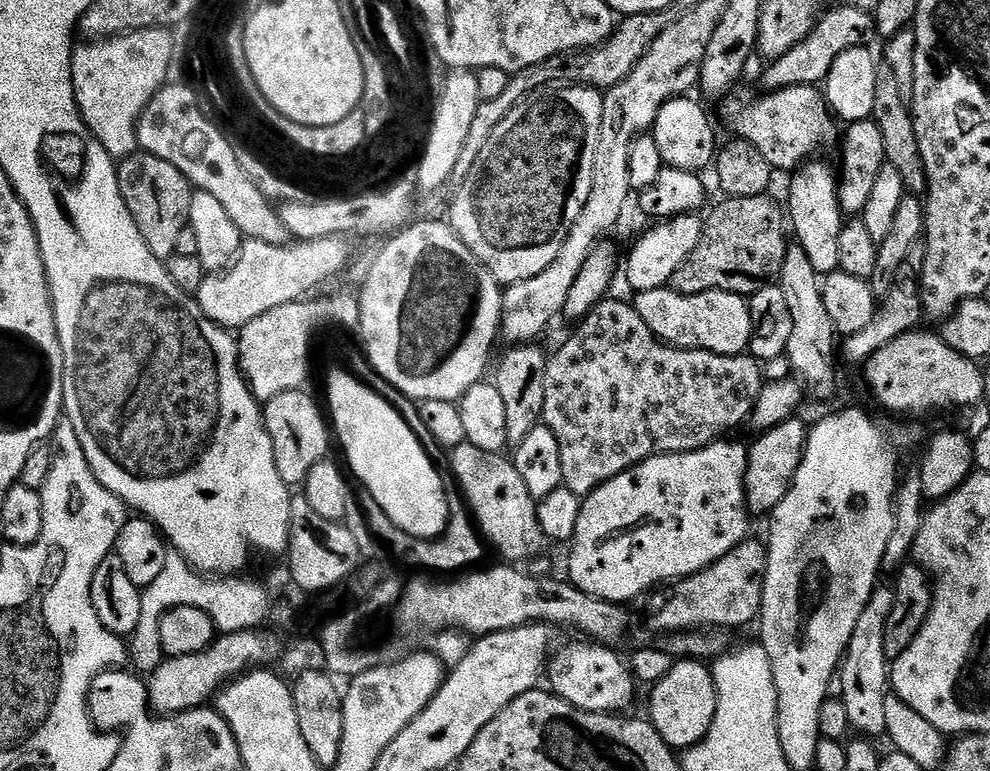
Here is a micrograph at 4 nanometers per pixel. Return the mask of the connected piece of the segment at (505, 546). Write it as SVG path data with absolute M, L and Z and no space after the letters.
M467 442L451 449L450 456L452 472L464 491L463 499L474 517L481 537L491 547L492 544L496 547L498 555L508 559L505 561L531 561L539 557L540 547L545 547L546 541L542 534L542 526L538 526L538 501L532 497L530 490L526 490L526 482L522 482L522 474L518 474L515 463L509 457L507 460L507 455L478 450L478 446Z

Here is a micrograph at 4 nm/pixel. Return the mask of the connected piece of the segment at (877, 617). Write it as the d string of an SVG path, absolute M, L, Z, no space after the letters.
M877 587L873 592L866 610L862 610L862 618L858 618L858 626L854 626L854 634L850 634L848 648L844 651L844 659L838 669L842 678L842 694L839 698L846 706L849 725L856 728L861 737L877 738L886 733L886 698L890 695L888 688L888 668L890 661L886 658L884 635L886 634L886 618L890 618L890 610L894 608L894 591L891 587Z

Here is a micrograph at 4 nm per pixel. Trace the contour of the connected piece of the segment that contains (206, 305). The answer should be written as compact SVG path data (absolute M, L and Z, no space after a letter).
M327 236L321 240L306 240L303 242L285 242L271 244L261 240L249 239L241 247L237 257L222 272L209 272L205 275L202 286L196 292L194 299L200 304L200 309L206 314L208 320L221 324L229 330L239 330L254 322L266 310L274 310L274 306L290 304L294 300L305 299L319 284L327 282L331 276L336 276L348 264L352 256L352 248L343 236Z

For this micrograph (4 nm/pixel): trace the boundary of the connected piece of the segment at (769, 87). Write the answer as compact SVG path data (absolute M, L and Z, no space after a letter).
M851 6L830 8L817 19L812 32L803 42L786 50L786 54L782 54L767 65L768 69L760 76L761 89L764 92L777 92L786 86L799 84L823 85L830 74L830 66L838 62L838 54L873 43L871 40L876 36L876 21L873 13L863 12Z

